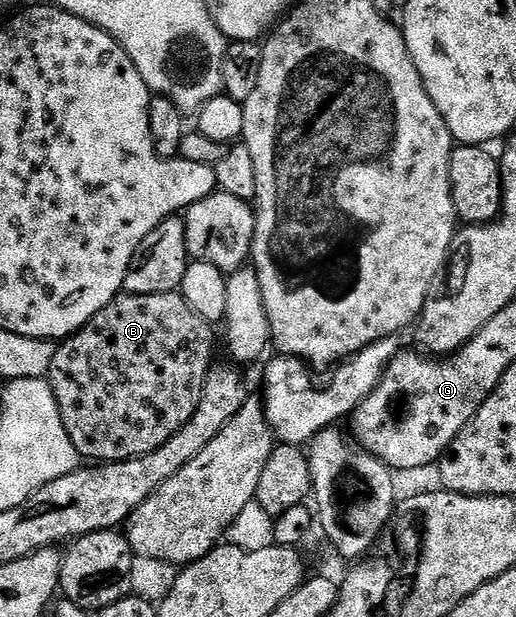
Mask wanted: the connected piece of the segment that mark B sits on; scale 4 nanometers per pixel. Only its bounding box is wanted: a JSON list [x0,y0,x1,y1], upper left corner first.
[48,292,215,464]

